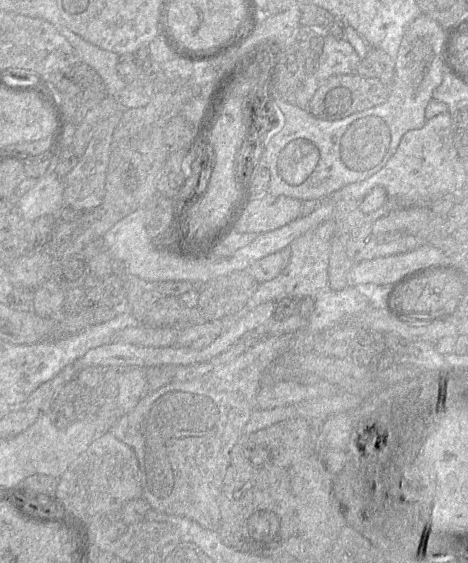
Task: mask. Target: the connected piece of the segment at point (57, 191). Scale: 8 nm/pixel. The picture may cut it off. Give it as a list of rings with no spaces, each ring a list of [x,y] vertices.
[[[46,174],[16,204],[24,219],[35,221],[46,215],[58,215],[64,207],[63,180]]]

